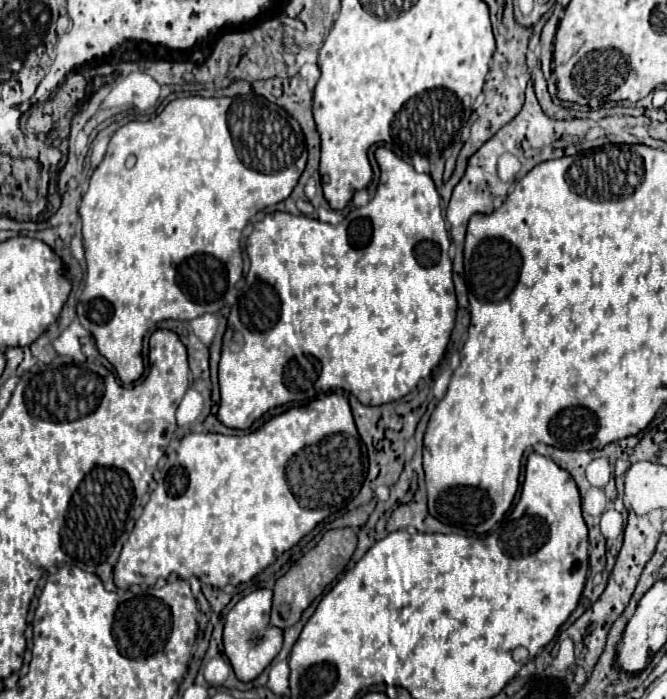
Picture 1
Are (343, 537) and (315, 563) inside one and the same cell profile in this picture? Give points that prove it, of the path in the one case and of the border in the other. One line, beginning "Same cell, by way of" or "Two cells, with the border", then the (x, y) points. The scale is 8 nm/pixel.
Same cell, by way of (326, 548)

